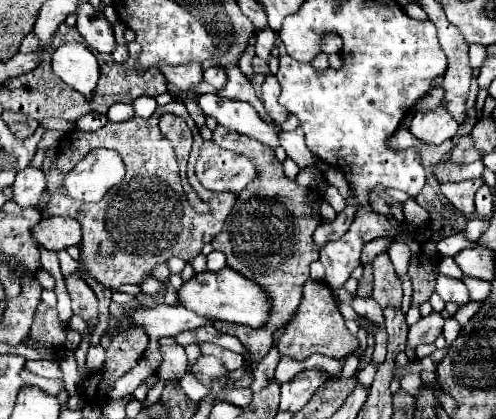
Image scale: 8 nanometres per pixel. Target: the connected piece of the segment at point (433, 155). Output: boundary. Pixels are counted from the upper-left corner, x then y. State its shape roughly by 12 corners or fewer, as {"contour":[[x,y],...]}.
{"contour":[[452,140],[418,148],[422,164],[432,168],[452,150]]}

